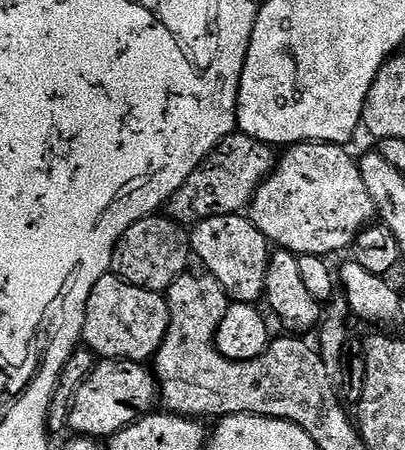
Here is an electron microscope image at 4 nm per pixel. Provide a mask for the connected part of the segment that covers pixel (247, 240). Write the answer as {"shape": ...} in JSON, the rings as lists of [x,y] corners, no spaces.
{"shape":[[[248,215],[207,218],[192,225],[191,252],[205,263],[204,271],[212,276],[216,287],[222,288],[230,301],[256,305],[265,291],[265,276],[271,255],[271,245],[266,233],[248,220]]]}

